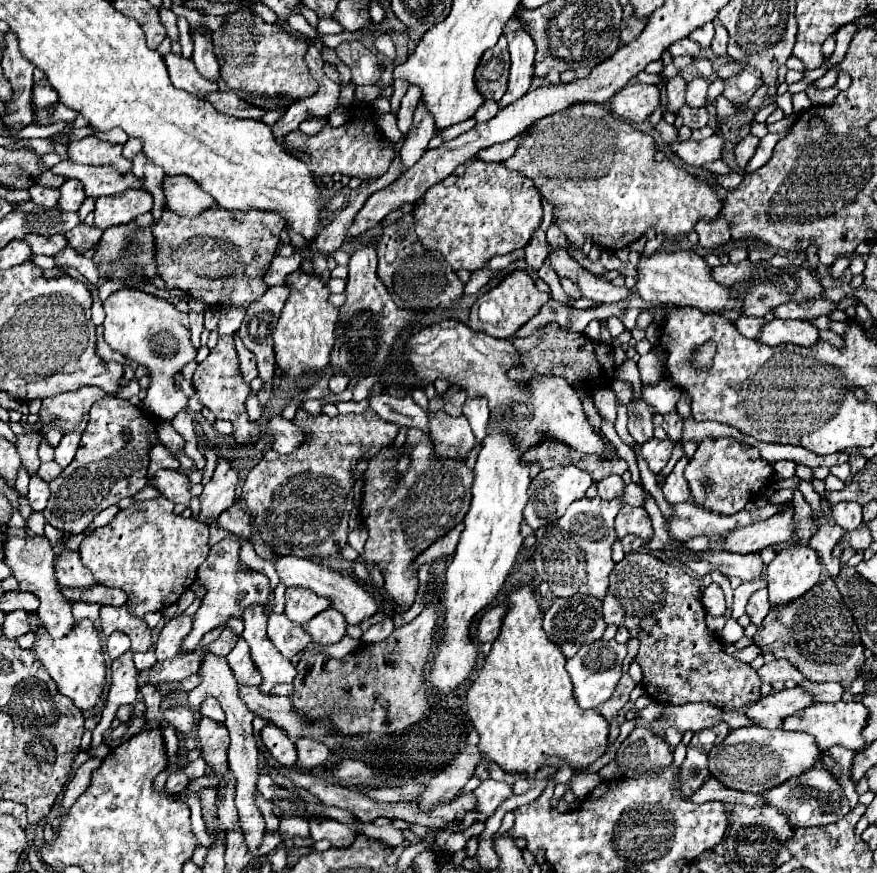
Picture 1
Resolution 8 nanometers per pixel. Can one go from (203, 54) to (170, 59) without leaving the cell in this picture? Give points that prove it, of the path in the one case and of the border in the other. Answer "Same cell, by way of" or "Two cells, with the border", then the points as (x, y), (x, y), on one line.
Two cells, with the border (191, 59), (192, 62), (194, 62), (194, 64), (196, 65), (196, 70), (198, 70), (198, 72), (206, 80), (211, 80), (220, 83)

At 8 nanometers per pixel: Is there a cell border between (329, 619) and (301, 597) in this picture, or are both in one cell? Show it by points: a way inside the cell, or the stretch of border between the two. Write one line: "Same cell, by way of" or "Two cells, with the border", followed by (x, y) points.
Two cells, with the border (303, 625), (306, 622), (309, 622), (312, 618), (314, 618), (314, 616), (317, 616), (320, 612), (324, 612), (324, 610), (333, 607)

